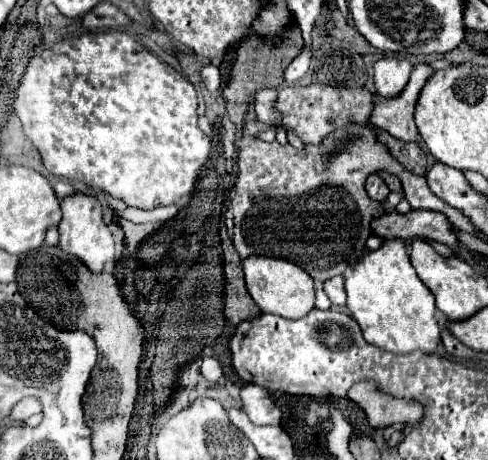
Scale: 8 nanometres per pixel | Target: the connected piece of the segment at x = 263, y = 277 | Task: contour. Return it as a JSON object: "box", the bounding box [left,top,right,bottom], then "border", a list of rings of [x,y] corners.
{"box":[242,255,314,319],"border":[[[250,255],[242,261],[242,265],[244,265],[244,279],[248,293],[252,295],[262,313],[274,313],[286,319],[298,319],[304,317],[314,307],[314,281],[298,265],[286,259],[264,257],[264,255]]]}

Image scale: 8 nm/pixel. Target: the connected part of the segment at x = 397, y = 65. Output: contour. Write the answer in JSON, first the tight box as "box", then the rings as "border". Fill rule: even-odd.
{"box":[374,57,412,97],"border":[[[382,57],[374,63],[374,85],[382,97],[398,95],[412,73],[412,63],[406,57]]]}

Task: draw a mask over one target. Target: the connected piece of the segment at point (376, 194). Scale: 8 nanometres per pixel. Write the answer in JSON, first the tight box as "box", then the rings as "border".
{"box":[366,175,390,203],"border":[[[370,175],[366,179],[366,193],[370,195],[370,199],[384,203],[386,197],[388,197],[388,193],[390,193],[390,189],[388,189],[388,185],[378,175]]]}

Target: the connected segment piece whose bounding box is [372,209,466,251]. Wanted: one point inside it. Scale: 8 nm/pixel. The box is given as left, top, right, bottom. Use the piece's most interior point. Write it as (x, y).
(431, 224)

